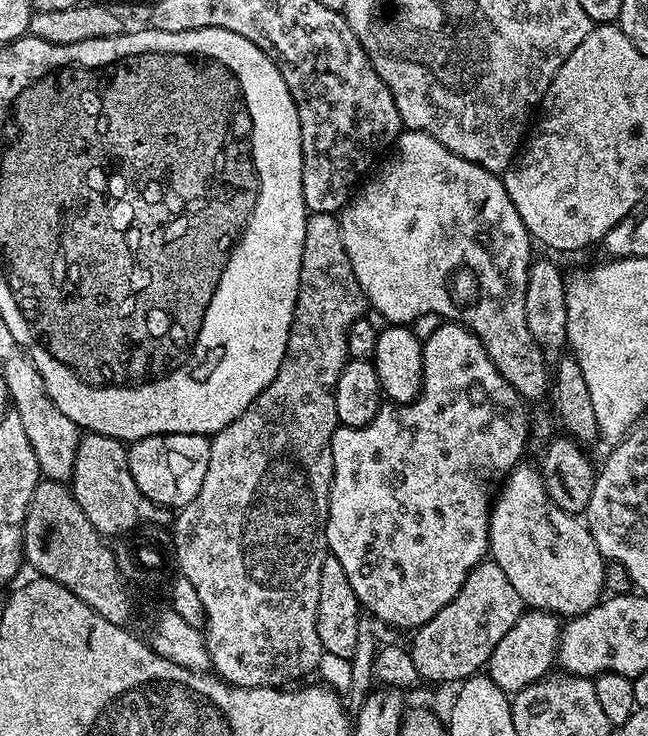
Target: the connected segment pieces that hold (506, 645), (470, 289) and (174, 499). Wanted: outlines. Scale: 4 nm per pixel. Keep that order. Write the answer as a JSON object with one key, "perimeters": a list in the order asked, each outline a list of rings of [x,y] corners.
{"perimeters":[[[[525,610],[518,622],[510,626],[510,631],[504,635],[502,642],[494,646],[494,654],[490,654],[486,674],[494,682],[494,686],[498,686],[503,692],[515,694],[526,686],[545,679],[557,663],[556,651],[560,645],[561,631],[562,620],[556,613]]],[[[401,131],[400,137],[396,140],[388,158],[389,160],[384,165],[381,163],[367,177],[367,180],[369,179],[368,185],[364,189],[361,187],[355,193],[354,199],[344,205],[338,216],[340,229],[342,230],[342,246],[346,246],[346,254],[350,258],[354,278],[358,278],[358,286],[362,286],[365,301],[371,307],[373,304],[388,319],[385,321],[389,325],[403,324],[408,326],[419,321],[419,316],[463,324],[480,339],[486,354],[490,354],[490,362],[500,371],[502,378],[506,378],[506,382],[510,382],[510,386],[514,386],[514,390],[518,390],[518,394],[524,397],[525,401],[540,400],[544,395],[547,397],[550,392],[549,361],[544,359],[544,351],[534,342],[534,338],[530,334],[530,326],[526,326],[526,310],[524,309],[523,299],[511,300],[512,284],[508,281],[523,282],[528,279],[528,268],[532,265],[534,259],[534,253],[532,253],[534,241],[528,235],[522,218],[518,218],[518,210],[514,210],[514,202],[510,202],[510,194],[506,194],[503,179],[497,173],[488,172],[482,166],[446,150],[446,146],[442,146],[442,142],[438,142],[433,136],[425,132]]],[[[152,435],[129,445],[128,469],[146,498],[160,507],[179,510],[193,501],[209,469],[211,439],[202,435]]]]}

